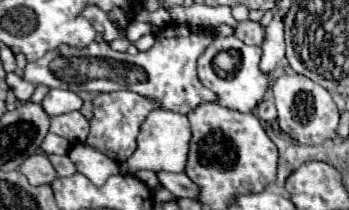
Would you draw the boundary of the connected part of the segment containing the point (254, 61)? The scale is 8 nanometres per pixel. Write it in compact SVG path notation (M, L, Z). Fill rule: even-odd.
M229 36L229 38L215 38L207 48L205 52L199 56L197 60L197 76L201 80L201 84L209 90L213 90L217 94L217 104L223 106L223 108L229 108L229 110L237 110L237 112L253 112L255 106L261 102L267 86L269 86L269 78L265 74L261 74L259 70L259 58L261 58L261 50L259 46L247 46L243 44L239 38L235 36ZM221 50L237 50L239 52L239 58L241 58L241 64L239 68L235 70L235 74L221 74L215 66L213 66L213 58L221 52Z

